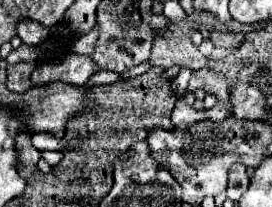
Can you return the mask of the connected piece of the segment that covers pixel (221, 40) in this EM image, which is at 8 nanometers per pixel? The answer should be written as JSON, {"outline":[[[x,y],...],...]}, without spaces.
{"outline":[[[212,33],[212,41],[216,47],[238,47],[244,41],[244,35],[230,33]]]}

